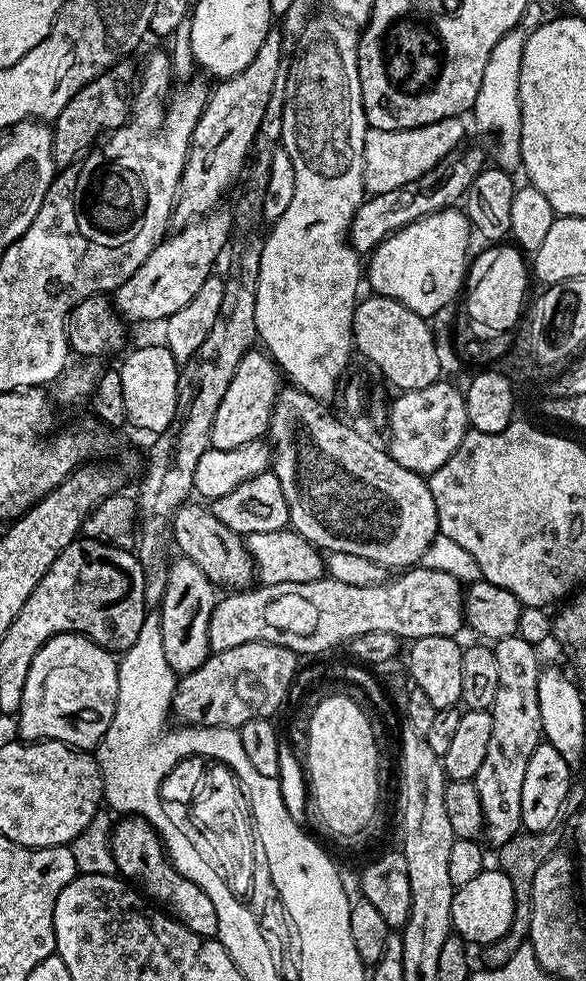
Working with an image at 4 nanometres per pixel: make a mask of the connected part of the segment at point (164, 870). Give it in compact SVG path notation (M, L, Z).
M131 814L115 821L111 831L111 845L116 872L127 883L135 886L153 905L167 912L182 926L194 930L199 936L215 937L218 930L218 914L214 914L214 902L194 882L190 882L172 865L164 841L149 820Z

